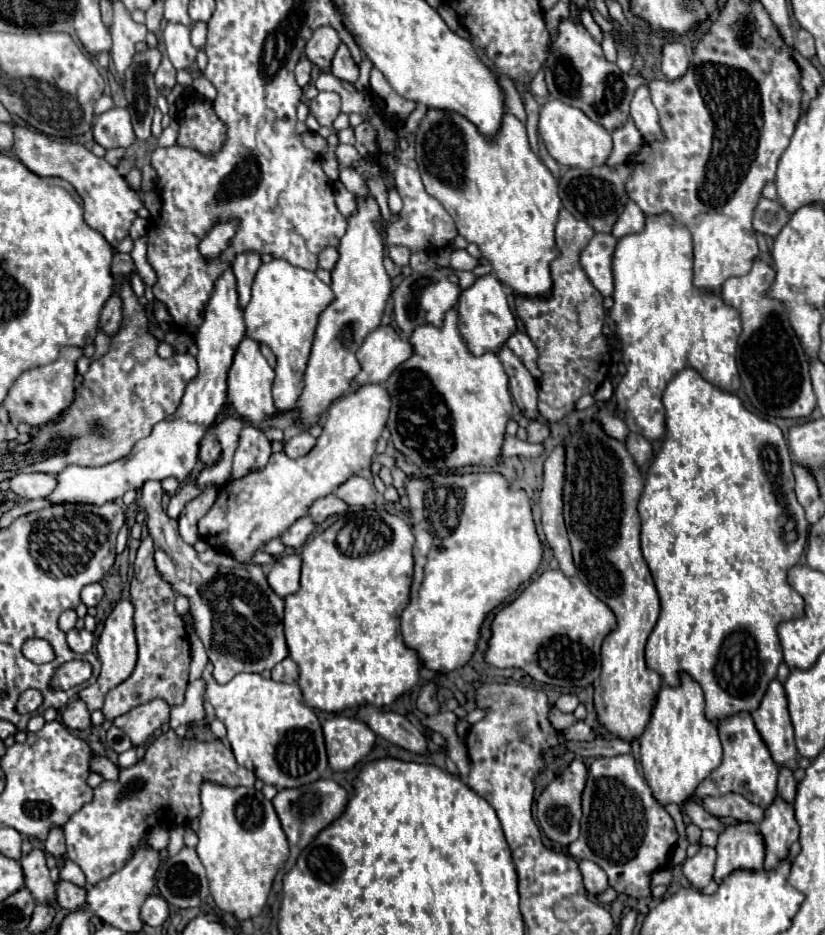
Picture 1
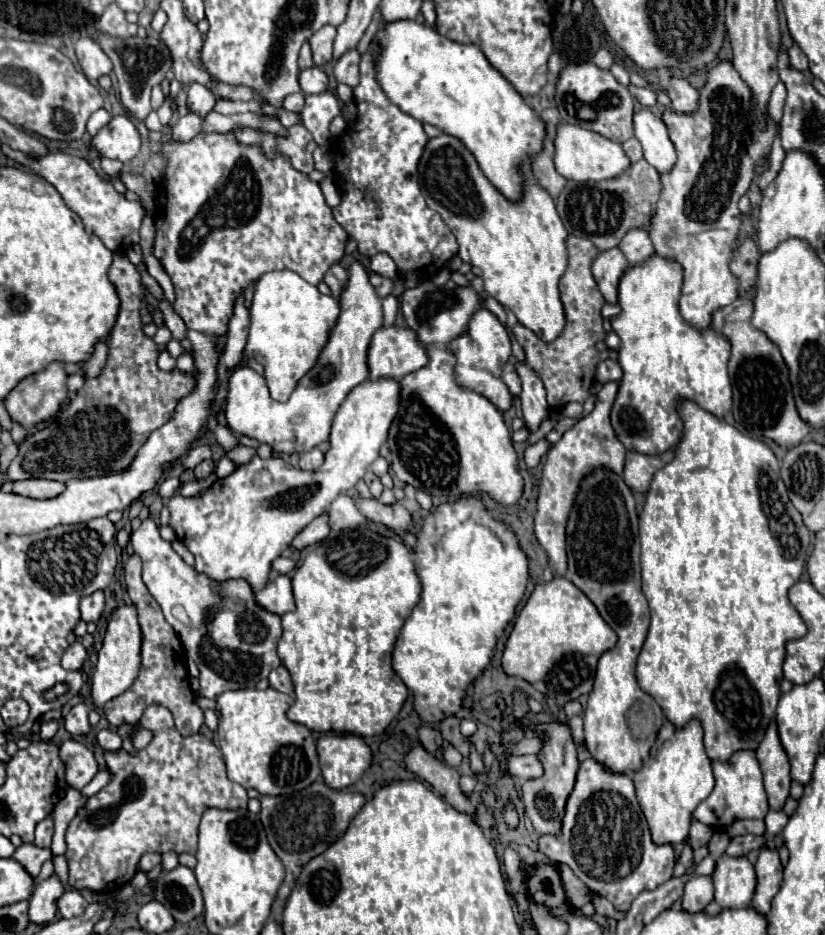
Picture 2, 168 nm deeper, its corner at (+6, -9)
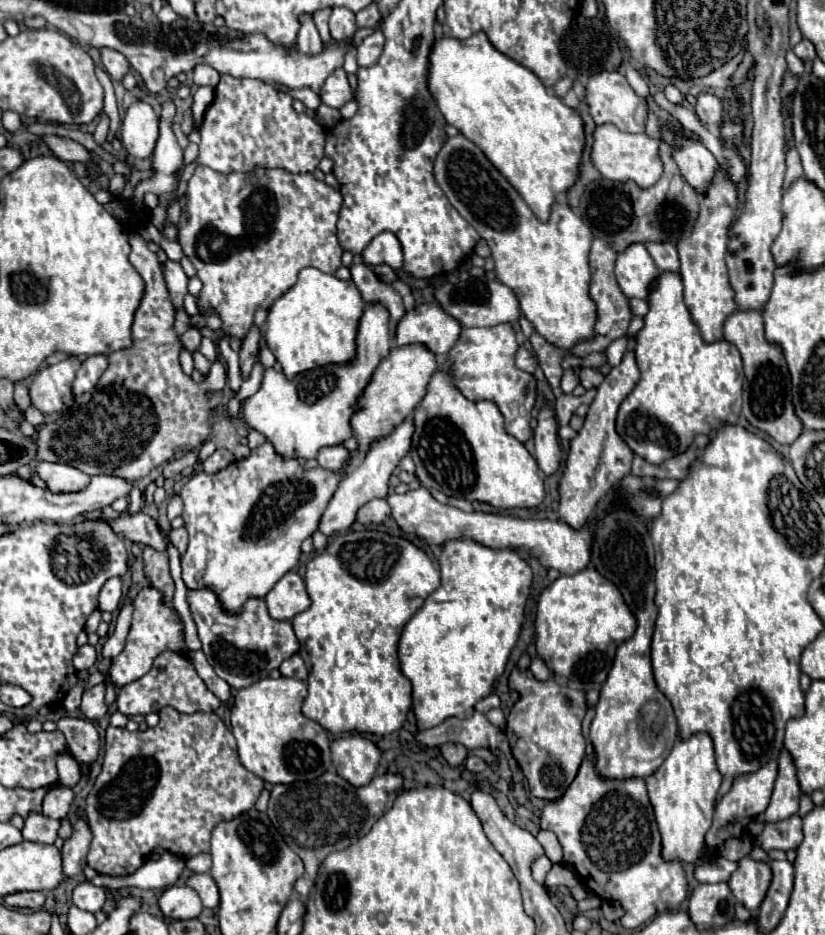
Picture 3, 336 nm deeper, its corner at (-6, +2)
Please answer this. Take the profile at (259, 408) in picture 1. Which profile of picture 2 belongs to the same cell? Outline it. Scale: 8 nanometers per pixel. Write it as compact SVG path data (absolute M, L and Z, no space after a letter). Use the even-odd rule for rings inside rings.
M356 260L348 268L348 282L338 298L340 316L330 330L328 342L322 348L314 368L300 378L300 384L292 392L288 402L276 402L266 386L264 376L248 366L236 366L228 380L226 420L228 428L236 434L256 438L262 444L272 446L276 452L306 452L320 442L328 440L332 418L348 392L368 378L366 350L372 334L382 326L382 298L376 294L368 280L366 266Z

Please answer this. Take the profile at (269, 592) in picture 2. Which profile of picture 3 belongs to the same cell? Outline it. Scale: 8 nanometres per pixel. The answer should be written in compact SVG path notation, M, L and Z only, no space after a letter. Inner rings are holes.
M288 571L266 595L266 605L270 617L278 621L292 621L294 615L310 607L304 579L296 571Z

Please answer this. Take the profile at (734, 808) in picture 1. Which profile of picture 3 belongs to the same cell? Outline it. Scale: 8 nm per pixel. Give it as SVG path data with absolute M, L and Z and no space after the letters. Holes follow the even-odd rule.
M792 815L790 819L784 819L780 823L764 825L764 831L754 841L754 845L762 847L764 851L798 849L800 843L802 843L802 819L798 815Z

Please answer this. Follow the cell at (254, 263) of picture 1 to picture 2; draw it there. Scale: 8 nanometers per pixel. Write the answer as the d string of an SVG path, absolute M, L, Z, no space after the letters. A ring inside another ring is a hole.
M240 292L234 302L234 312L230 316L226 346L224 346L224 354L222 354L222 362L230 370L242 362L244 346L246 346L246 338L248 338L248 324L250 324L250 316L248 316L248 308L244 306L244 292Z

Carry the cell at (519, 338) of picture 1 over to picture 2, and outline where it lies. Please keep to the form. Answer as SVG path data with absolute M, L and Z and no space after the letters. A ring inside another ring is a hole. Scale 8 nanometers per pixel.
M516 362L516 372L522 380L522 412L524 412L524 422L530 432L534 432L542 420L548 414L548 404L546 404L546 390L542 388L542 380L534 376L534 370L526 362Z

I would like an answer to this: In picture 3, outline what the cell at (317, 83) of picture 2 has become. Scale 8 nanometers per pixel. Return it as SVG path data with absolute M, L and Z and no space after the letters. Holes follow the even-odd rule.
M304 13L300 17L300 31L298 31L296 45L298 45L298 51L302 51L306 55L318 55L324 49L322 39L318 35L318 29L312 21L312 15L308 15L308 13Z

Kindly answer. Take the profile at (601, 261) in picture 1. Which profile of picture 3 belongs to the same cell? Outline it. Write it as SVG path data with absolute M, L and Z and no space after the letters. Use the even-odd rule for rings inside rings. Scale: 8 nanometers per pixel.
M634 243L624 253L618 253L616 279L626 297L646 299L656 287L658 277L660 269L642 243Z

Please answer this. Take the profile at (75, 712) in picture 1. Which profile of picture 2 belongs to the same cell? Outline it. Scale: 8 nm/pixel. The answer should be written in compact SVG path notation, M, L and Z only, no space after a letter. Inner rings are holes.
M76 704L76 706L72 706L72 708L64 714L64 728L66 728L72 736L82 736L82 734L86 734L86 732L90 730L86 704Z

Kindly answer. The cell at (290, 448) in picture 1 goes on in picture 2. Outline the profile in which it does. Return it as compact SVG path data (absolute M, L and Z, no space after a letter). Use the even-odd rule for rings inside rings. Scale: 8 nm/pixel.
M312 448L312 450L300 454L300 462L298 464L300 464L302 470L316 470L322 464L322 460L324 460L324 454L318 448Z

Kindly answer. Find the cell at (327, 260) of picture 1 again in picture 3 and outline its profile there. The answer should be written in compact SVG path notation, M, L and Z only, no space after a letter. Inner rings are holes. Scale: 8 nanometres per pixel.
M364 263L352 265L352 281L356 283L356 287L360 289L362 297L366 303L380 303L388 309L390 313L390 339L394 341L394 333L396 333L396 325L398 321L404 317L404 305L402 305L402 297L398 291L394 291L394 287L390 283L380 281L370 267L366 267Z

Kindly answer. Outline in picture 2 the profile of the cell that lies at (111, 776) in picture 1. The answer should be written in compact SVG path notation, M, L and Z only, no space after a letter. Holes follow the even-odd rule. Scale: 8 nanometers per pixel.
M66 740L60 746L60 758L66 764L66 780L72 788L84 788L98 772L94 754L76 740Z

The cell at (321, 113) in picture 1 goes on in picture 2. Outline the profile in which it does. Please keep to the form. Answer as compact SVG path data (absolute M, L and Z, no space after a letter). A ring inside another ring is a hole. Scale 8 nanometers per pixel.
M322 92L314 96L306 96L306 106L300 112L302 124L310 130L316 144L328 146L330 144L330 122L340 114L340 102L334 94Z

